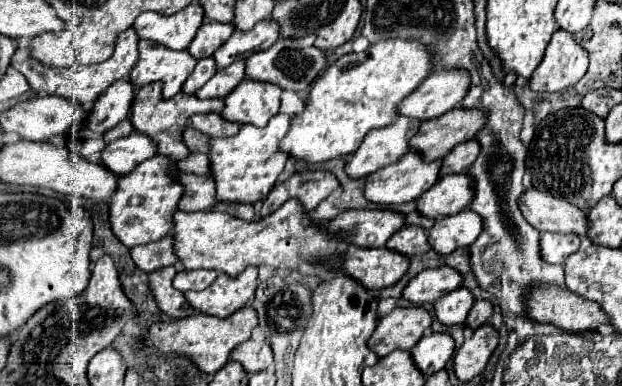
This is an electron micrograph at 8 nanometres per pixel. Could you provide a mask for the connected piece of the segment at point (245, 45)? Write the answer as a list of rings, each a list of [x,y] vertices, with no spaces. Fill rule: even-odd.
[[[271,18],[259,22],[255,28],[247,32],[235,30],[231,38],[213,54],[217,68],[227,68],[229,64],[233,64],[243,56],[267,50],[277,42],[277,38],[279,38],[279,24],[275,24],[275,20]]]

